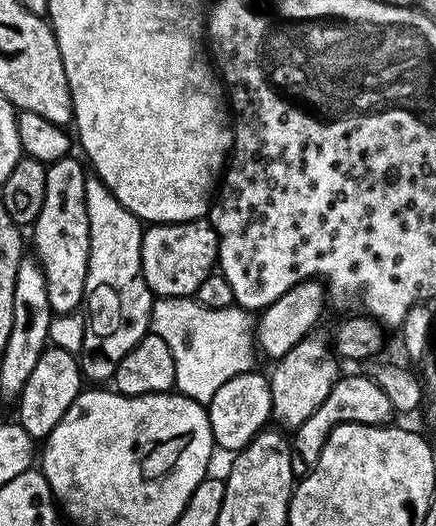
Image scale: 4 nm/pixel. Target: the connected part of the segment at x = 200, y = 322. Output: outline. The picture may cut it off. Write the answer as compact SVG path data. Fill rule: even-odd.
M188 296L185 298L159 298L151 303L151 324L150 329L157 335L161 336L161 340L165 340L165 344L169 344L169 352L173 352L173 364L175 365L175 385L174 389L178 393L184 394L187 398L192 398L198 402L209 404L213 400L213 396L217 392L217 388L221 388L221 384L225 384L225 380L233 380L233 376L238 374L248 373L252 369L251 366L257 357L257 347L255 341L256 319L252 317L248 311L242 306L230 306L229 308L221 308L220 310L210 310L199 305L194 297Z

